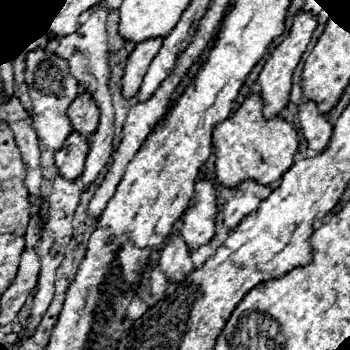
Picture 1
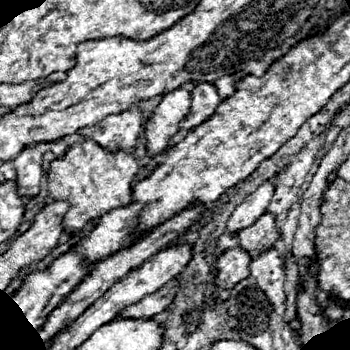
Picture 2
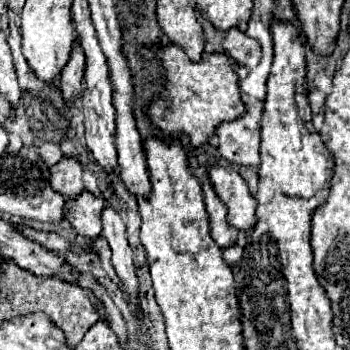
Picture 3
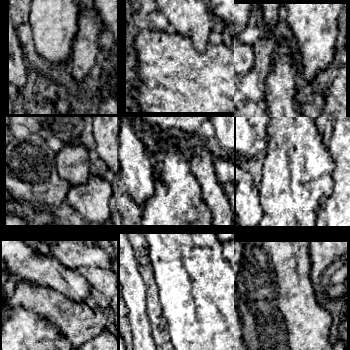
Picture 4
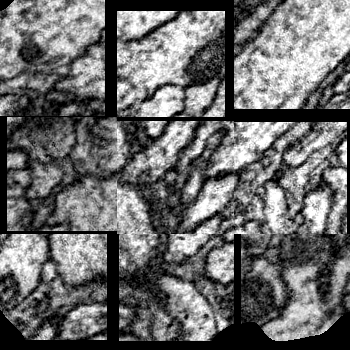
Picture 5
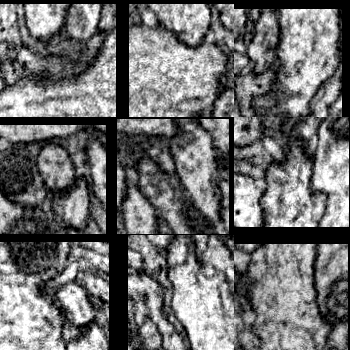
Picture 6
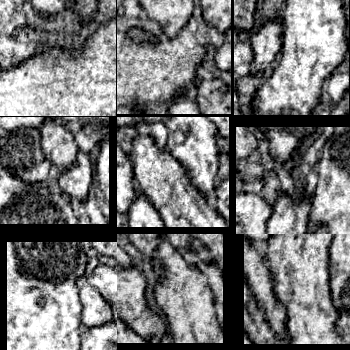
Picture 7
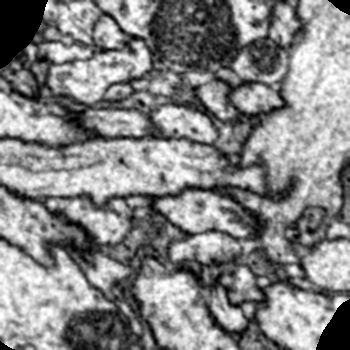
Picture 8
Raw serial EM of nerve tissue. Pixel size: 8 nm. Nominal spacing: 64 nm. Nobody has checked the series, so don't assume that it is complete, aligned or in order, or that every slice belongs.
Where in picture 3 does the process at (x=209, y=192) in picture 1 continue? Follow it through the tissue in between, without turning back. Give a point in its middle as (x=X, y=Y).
(x=232, y=190)

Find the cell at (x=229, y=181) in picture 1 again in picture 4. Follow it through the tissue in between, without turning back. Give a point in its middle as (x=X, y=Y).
(x=182, y=91)

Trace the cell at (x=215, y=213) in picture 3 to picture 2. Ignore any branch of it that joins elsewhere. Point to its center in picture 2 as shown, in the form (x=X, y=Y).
(x=205, y=98)

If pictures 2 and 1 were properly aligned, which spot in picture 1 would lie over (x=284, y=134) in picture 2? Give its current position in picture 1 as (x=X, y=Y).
(x=88, y=253)

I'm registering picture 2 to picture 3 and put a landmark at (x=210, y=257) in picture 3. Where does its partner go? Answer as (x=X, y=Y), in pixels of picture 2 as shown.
(x=231, y=106)

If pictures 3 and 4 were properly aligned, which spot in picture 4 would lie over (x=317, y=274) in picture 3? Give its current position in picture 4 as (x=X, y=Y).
(x=313, y=282)

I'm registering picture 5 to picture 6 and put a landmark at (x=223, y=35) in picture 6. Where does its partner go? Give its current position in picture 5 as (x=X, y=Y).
(x=40, y=214)

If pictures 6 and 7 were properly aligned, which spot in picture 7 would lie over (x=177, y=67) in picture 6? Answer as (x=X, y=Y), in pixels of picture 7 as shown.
(x=163, y=61)

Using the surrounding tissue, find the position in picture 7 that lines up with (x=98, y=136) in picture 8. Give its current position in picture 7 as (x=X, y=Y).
(x=172, y=253)

